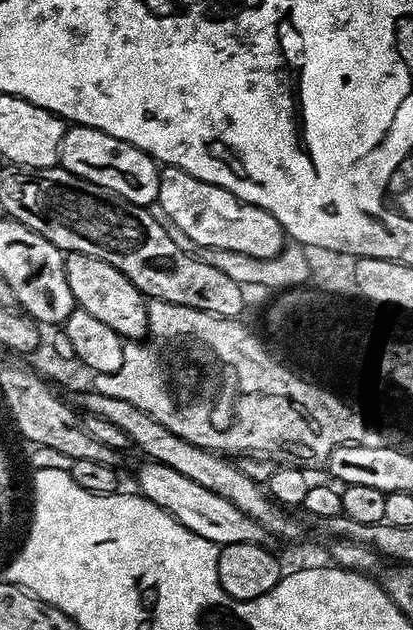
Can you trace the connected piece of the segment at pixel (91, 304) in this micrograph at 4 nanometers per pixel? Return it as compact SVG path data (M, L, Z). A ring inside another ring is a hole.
M72 252L65 259L65 278L69 278L69 290L73 290L76 305L93 314L93 318L105 322L105 326L124 341L139 342L148 335L145 297L129 278L125 278L125 274L121 274L121 270L109 266L109 262Z

